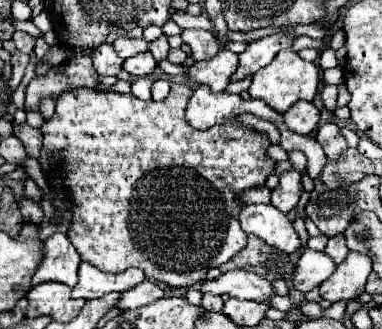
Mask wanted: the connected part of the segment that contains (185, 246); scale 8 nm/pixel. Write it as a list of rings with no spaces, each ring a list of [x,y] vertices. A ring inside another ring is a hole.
[[[171,83],[171,91],[169,91],[167,99],[161,101],[161,103],[137,99],[133,93],[121,94],[115,93],[115,91],[93,93],[93,89],[73,89],[69,93],[63,93],[57,99],[55,115],[41,125],[41,131],[43,131],[41,167],[43,167],[43,171],[49,171],[51,159],[61,159],[63,161],[65,185],[69,185],[69,189],[73,193],[73,201],[75,201],[73,225],[67,231],[67,237],[75,245],[75,249],[77,249],[77,253],[81,255],[83,261],[95,265],[97,269],[101,269],[105,273],[119,273],[119,271],[125,271],[127,267],[139,267],[139,269],[143,269],[147,279],[167,283],[171,287],[191,287],[191,285],[195,285],[199,281],[205,281],[207,269],[223,265],[225,261],[229,261],[237,251],[241,251],[247,245],[247,235],[241,229],[241,225],[227,225],[227,223],[229,223],[231,217],[237,219],[241,209],[243,209],[243,201],[239,199],[241,193],[247,191],[247,189],[253,189],[253,187],[263,187],[265,179],[273,173],[275,161],[267,155],[269,139],[267,139],[265,133],[257,131],[255,127],[245,127],[243,123],[239,123],[237,121],[239,117],[225,119],[223,123],[213,125],[207,131],[193,129],[185,119],[185,107],[187,107],[189,95],[193,95],[193,89],[189,85]],[[57,149],[63,149],[63,153],[59,157],[55,153]]]

